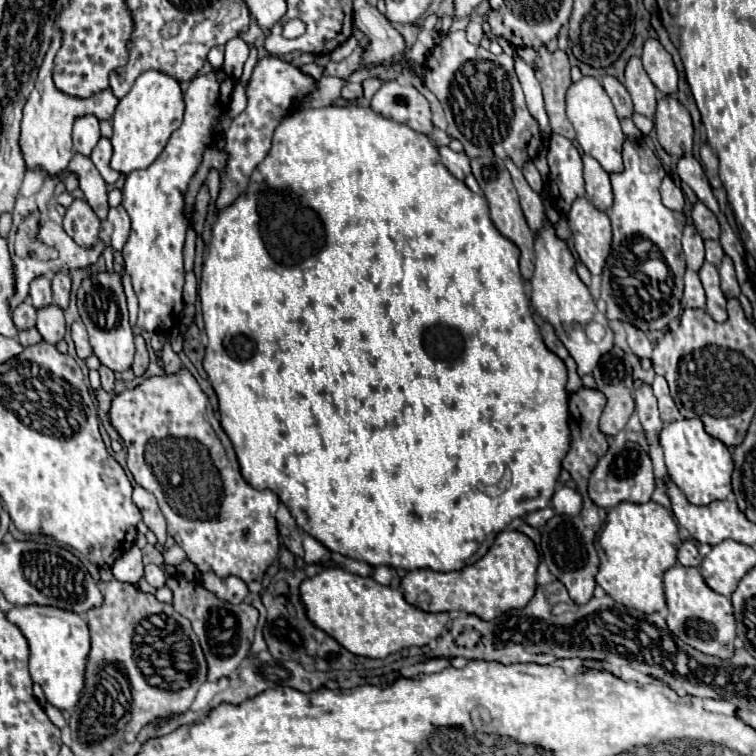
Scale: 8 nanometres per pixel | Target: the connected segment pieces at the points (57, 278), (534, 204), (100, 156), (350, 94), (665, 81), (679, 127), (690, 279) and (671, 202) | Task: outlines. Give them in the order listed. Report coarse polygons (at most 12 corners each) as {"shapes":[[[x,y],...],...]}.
{"shapes":[[[53,274],[53,302],[59,308],[69,304],[71,278]],[[505,158],[521,200],[523,214],[533,232],[545,220],[541,196],[531,190],[521,170]],[[101,138],[89,158],[107,184],[119,178],[109,166],[111,142]],[[360,83],[345,84],[341,96],[355,100],[363,96]],[[649,38],[643,68],[661,94],[677,92],[671,54]],[[675,96],[657,102],[655,130],[671,156],[691,154],[693,124]],[[685,272],[685,308],[705,308],[699,274]],[[671,176],[663,178],[661,198],[671,210],[683,210],[685,196]]]}

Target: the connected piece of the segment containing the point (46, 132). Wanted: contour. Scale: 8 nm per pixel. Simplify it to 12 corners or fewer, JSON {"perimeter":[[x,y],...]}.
{"perimeter":[[57,32],[23,108],[27,168],[51,176],[73,156],[75,118],[109,120],[119,102],[109,88],[91,98],[55,90]]}

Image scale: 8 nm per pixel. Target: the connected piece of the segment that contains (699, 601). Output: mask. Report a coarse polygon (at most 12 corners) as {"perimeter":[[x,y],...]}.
{"perimeter":[[699,568],[665,572],[667,626],[703,654],[731,658],[731,600]]}

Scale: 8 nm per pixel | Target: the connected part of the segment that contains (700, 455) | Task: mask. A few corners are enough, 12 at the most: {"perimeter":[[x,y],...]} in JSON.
{"perimeter":[[699,418],[659,434],[669,478],[691,504],[731,494],[731,452]]}

